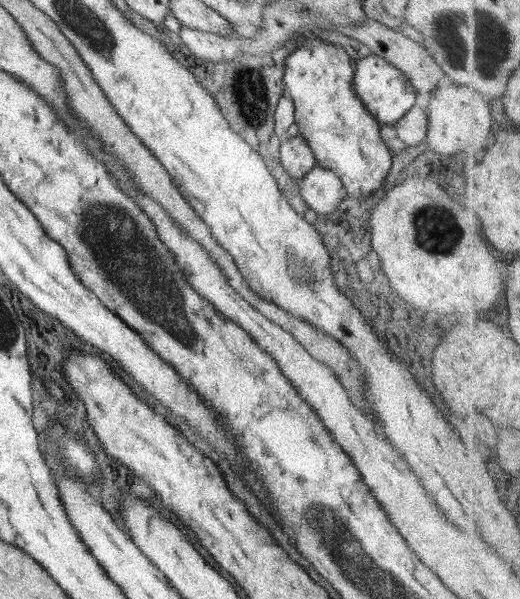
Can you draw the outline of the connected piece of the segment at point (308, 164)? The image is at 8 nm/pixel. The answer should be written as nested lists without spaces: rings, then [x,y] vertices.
[[[300,134],[282,140],[279,156],[280,165],[286,168],[289,178],[302,179],[317,165],[309,145]]]

